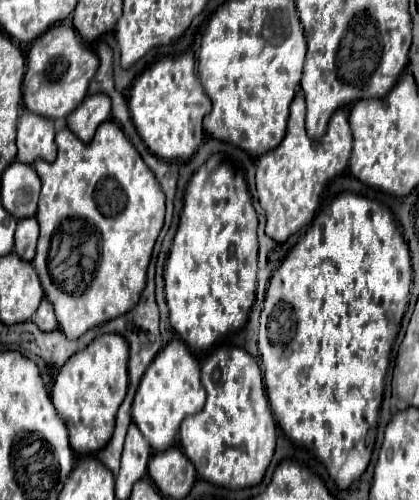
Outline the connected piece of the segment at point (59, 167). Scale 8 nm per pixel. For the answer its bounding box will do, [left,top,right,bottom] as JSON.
[33,121,165,339]

